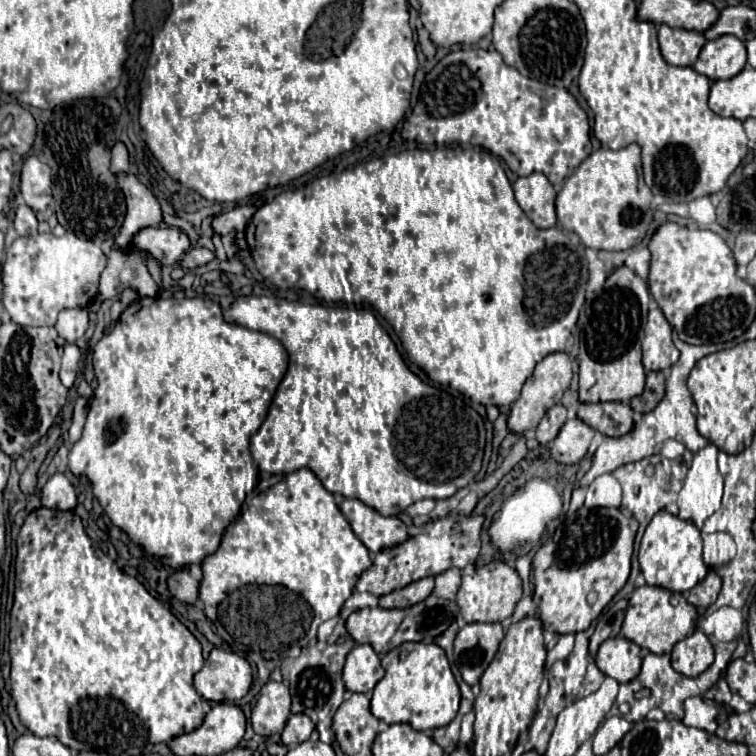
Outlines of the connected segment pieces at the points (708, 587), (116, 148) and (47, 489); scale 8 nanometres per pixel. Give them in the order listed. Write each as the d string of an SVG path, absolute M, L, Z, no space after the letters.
M710 570L710 572L706 574L706 578L700 580L700 582L688 592L688 602L694 604L696 608L704 610L704 608L708 608L712 602L716 602L718 592L720 592L720 586L722 586L722 578L720 578L714 570Z
M116 142L112 146L112 172L126 172L128 170L128 148L124 142Z
M54 474L40 492L43 507L52 510L74 510L78 500L74 486L68 482L64 474Z

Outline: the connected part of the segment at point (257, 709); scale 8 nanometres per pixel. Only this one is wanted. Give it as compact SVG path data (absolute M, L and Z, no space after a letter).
M266 682L252 706L252 728L260 736L272 736L286 726L290 716L290 692L282 682Z

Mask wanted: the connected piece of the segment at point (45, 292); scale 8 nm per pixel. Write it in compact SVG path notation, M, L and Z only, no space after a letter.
M52 232L36 234L32 238L22 236L6 248L4 264L2 264L2 284L4 284L4 308L10 318L22 326L54 326L56 316L64 308L84 308L98 294L98 278L106 266L104 252L90 240L82 240L72 232L66 232L62 238L56 238Z

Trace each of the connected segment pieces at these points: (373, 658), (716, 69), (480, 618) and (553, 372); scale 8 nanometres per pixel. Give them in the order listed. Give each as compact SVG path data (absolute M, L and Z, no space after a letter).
M358 644L348 652L344 674L342 674L346 690L370 692L382 676L384 676L384 668L380 666L380 658L372 650L372 646Z
M732 34L708 40L694 64L694 70L710 80L726 80L736 76L746 66L746 48Z
M490 562L478 568L474 574L462 578L456 604L466 622L504 622L512 616L520 596L522 596L522 580L518 572L504 562Z
M556 352L546 356L532 372L532 376L524 382L520 398L512 404L510 414L508 414L508 430L514 434L524 434L526 430L534 430L546 410L550 410L556 402L560 402L562 394L568 390L572 380L572 362L564 352Z

